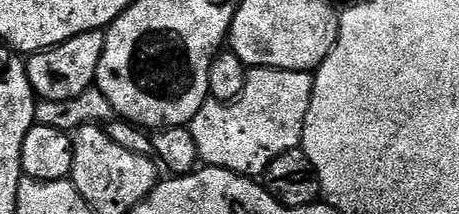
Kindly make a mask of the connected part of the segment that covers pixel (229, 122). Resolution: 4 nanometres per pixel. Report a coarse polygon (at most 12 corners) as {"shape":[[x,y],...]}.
{"shape":[[250,68],[187,126],[201,161],[257,179],[301,148],[312,72]]}

